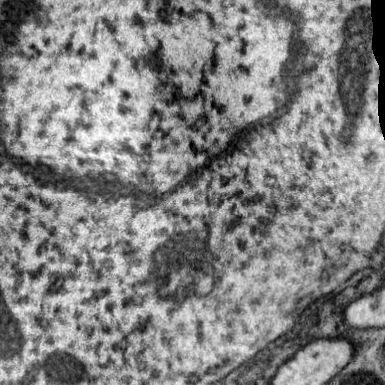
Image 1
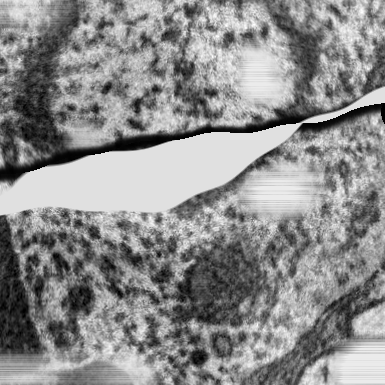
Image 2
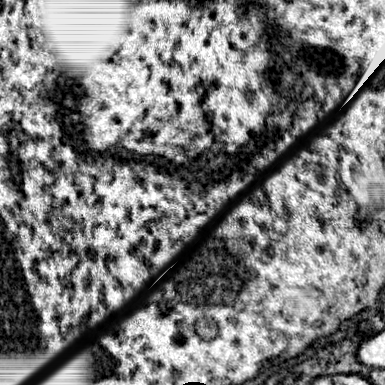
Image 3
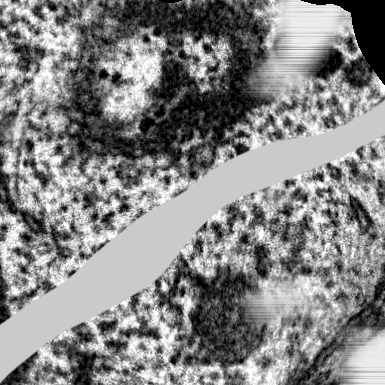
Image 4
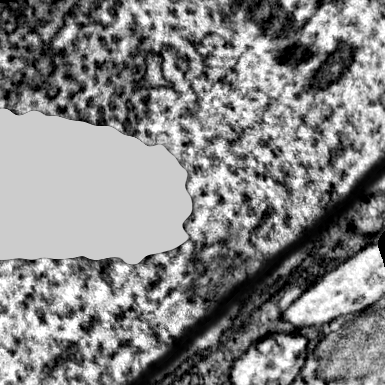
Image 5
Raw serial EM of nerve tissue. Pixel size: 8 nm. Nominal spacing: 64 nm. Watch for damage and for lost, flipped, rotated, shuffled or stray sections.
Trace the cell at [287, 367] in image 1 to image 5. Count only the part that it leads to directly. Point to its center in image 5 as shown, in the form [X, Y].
[257, 375]

